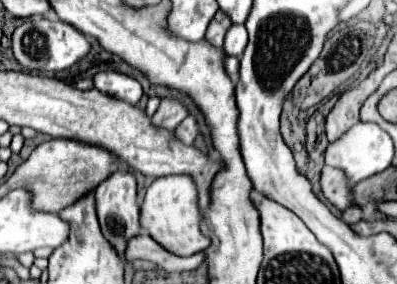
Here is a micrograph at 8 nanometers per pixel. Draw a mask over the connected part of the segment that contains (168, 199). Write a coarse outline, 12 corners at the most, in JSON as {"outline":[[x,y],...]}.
{"outline":[[189,176],[147,188],[141,228],[175,256],[203,252]]}

